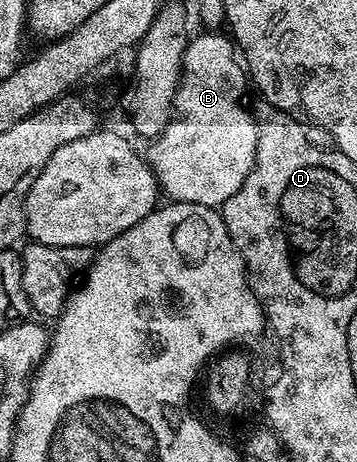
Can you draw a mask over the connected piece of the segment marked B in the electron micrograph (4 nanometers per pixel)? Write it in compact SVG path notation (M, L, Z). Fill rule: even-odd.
M221 32L205 33L209 34L201 34L198 38L196 35L189 39L181 86L177 90L176 100L173 101L176 117L167 124L167 128L158 138L148 143L147 161L157 178L160 193L164 197L166 194L166 199L219 208L227 200L231 200L231 196L235 196L239 188L243 188L247 176L253 173L253 165L257 163L257 119L254 111L250 107L248 110L237 99L245 94L247 70L235 53L232 37L224 33L217 34Z

